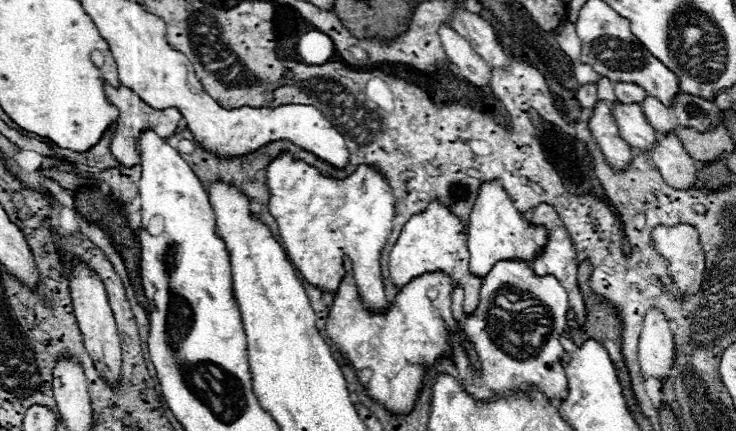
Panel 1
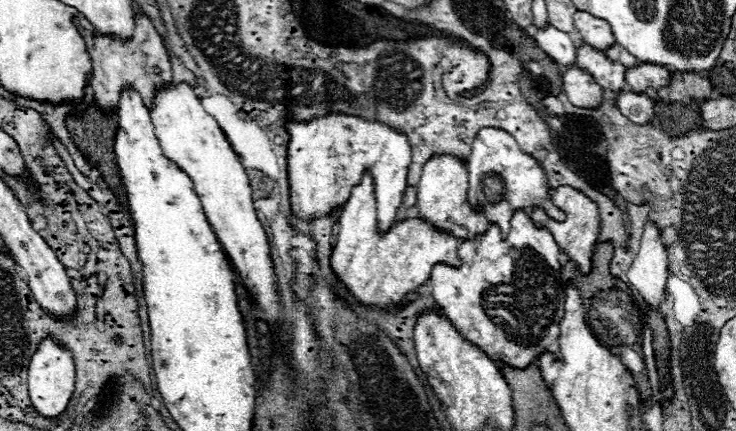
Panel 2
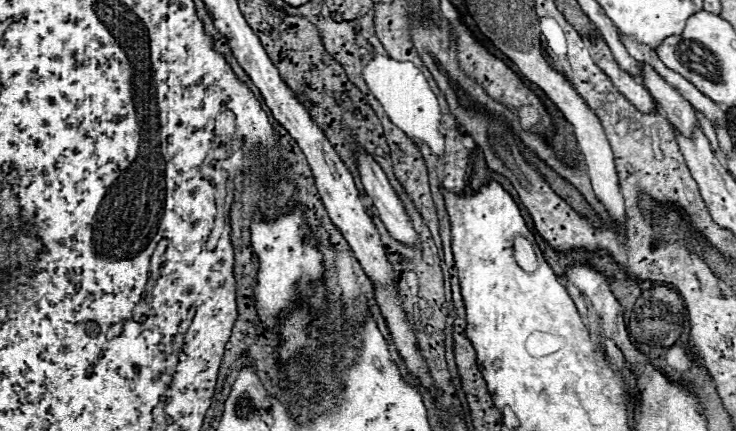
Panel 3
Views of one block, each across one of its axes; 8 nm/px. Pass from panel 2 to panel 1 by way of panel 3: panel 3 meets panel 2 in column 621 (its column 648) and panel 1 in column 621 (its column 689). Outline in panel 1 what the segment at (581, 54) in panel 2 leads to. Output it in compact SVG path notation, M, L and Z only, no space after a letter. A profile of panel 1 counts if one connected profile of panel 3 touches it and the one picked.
M614 102L612 116L616 120L620 136L642 152L648 152L656 144L656 130L646 120L640 104L620 104Z

